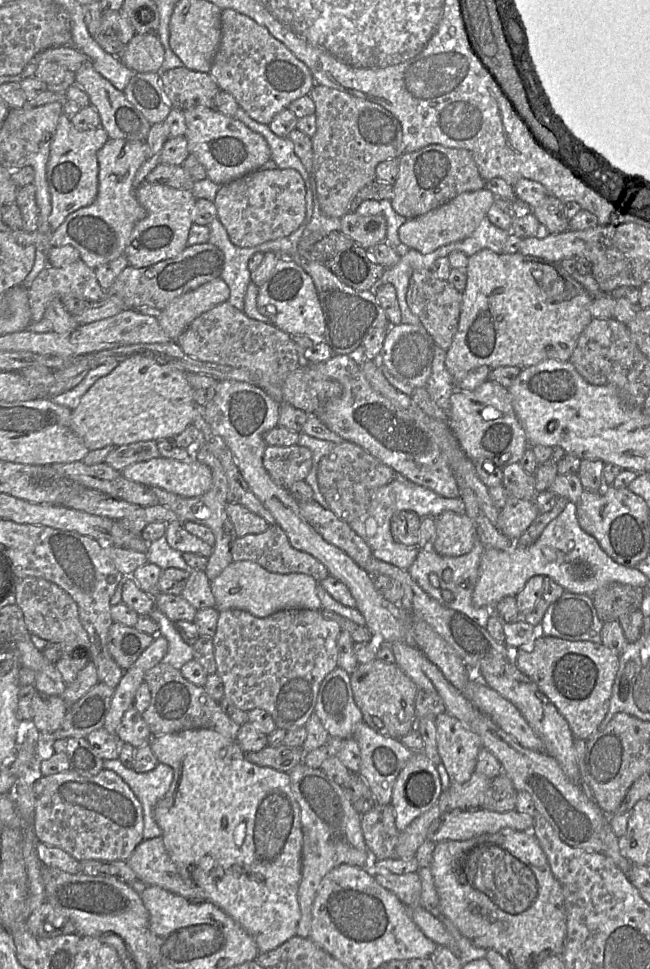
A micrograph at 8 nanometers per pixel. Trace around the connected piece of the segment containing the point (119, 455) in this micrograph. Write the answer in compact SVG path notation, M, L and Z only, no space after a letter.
M140 441L112 448L104 463L121 472L129 465L160 456L156 441Z

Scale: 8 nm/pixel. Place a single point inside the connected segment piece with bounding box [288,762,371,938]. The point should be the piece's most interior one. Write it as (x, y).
(332, 835)

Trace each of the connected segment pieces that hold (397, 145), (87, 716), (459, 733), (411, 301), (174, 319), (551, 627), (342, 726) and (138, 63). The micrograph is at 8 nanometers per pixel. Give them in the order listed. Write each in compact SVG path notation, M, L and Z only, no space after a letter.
M314 84L309 95L314 102L314 105L315 105L314 114L316 116L316 132L311 137L311 142L312 142L312 150L313 150L312 176L316 181L318 202L322 212L326 216L341 219L344 215L350 212L351 202L356 197L358 192L376 179L375 171L376 171L377 165L380 162L383 162L389 159L400 158L404 153L406 153L404 151L404 145L402 141L402 129L398 120L391 113L389 113L384 108L382 108L381 106L373 102L370 102L361 98L357 98L351 94L348 94L327 86L319 85L319 84Z
M103 682L94 685L83 697L76 703L68 707L65 719L60 728L51 734L51 737L57 739L63 738L85 738L93 731L102 729L105 717L109 711L114 689Z
M447 712L435 719L437 747L452 785L466 783L475 772L482 749L480 737Z
M419 268L412 271L406 300L409 308L419 318L420 324L432 336L436 345L446 352L458 329L462 292L447 280L437 278L430 269Z
M216 278L171 301L157 320L170 339L177 342L195 318L227 302L229 295L228 285L221 278Z
M565 591L557 601L549 605L536 629L537 635L601 643L603 623L591 596Z
M337 667L323 680L314 714L321 720L330 737L348 739L363 722L351 688L351 674Z
M135 34L119 57L136 73L157 72L164 61L165 50L156 34Z

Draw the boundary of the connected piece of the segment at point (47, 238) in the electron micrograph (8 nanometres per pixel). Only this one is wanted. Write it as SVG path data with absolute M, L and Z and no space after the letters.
M109 139L97 153L98 193L92 204L69 214L65 221L51 232L41 229L34 232L24 229L8 230L19 244L35 245L44 251L49 247L72 246L79 251L80 259L96 270L98 266L125 254L134 226L147 214L138 202L133 188L134 178L146 157L146 141Z

